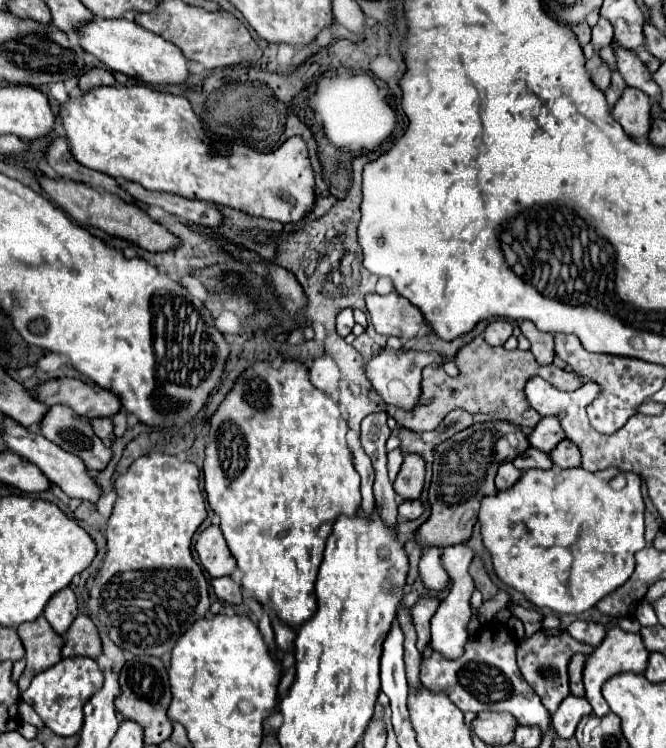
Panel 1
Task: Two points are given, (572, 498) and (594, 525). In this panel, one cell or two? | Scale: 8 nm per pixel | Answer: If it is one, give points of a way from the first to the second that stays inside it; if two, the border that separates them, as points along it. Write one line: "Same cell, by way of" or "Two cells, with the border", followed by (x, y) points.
Same cell, by way of (584, 514)

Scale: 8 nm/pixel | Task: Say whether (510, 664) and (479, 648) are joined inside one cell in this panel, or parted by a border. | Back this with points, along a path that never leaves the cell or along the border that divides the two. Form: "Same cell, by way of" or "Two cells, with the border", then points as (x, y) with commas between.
Same cell, by way of (483, 654)

